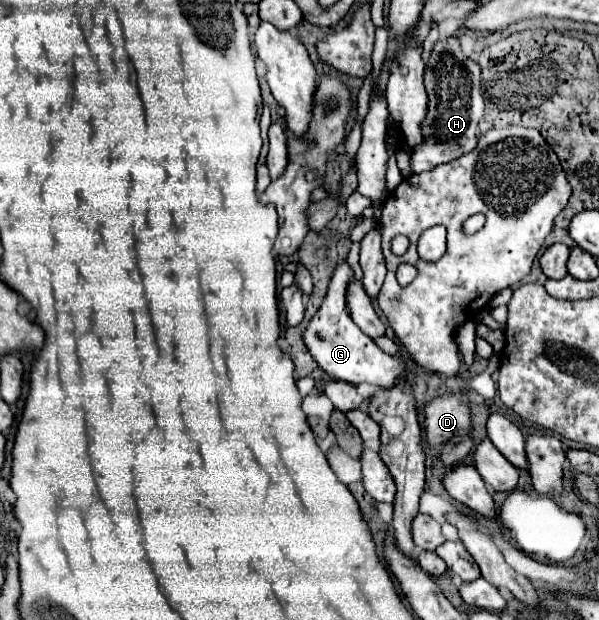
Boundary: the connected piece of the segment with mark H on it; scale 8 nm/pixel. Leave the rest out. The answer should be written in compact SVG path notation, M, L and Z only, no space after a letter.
M435 43L425 67L425 87L429 95L429 111L423 123L425 143L411 155L413 173L431 171L437 165L451 163L461 155L467 155L477 145L477 123L483 115L483 95L479 81L479 65L467 61L453 43Z

